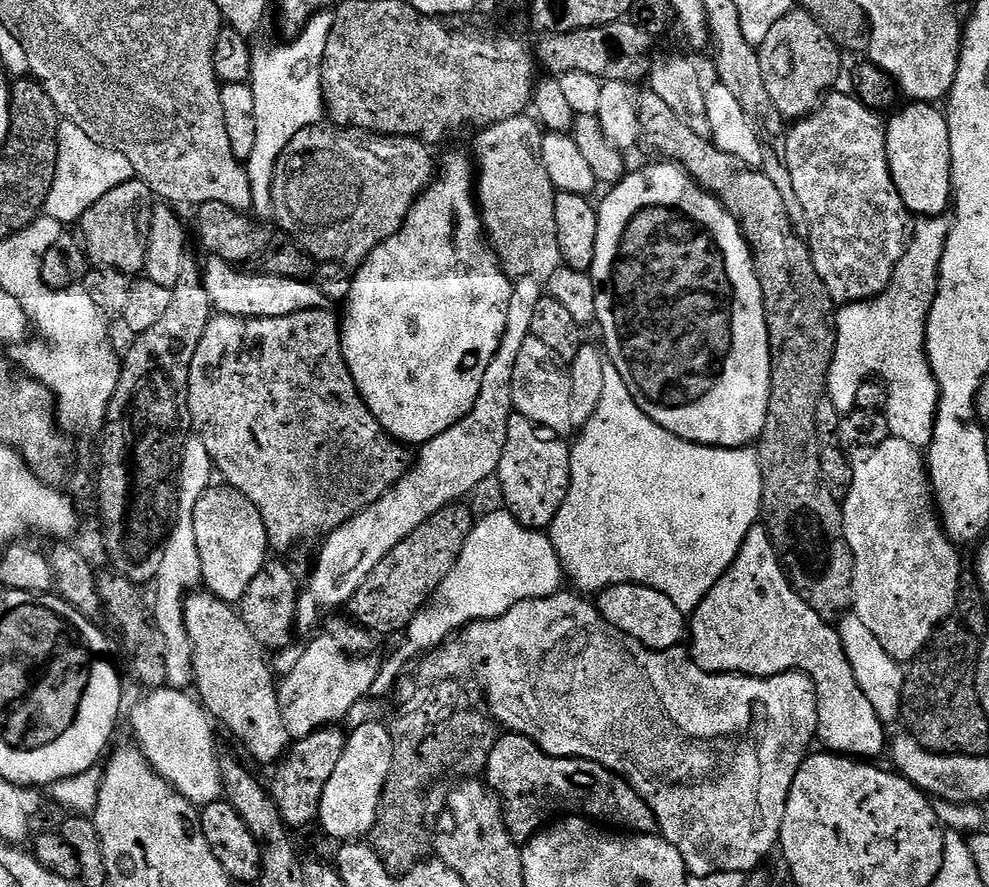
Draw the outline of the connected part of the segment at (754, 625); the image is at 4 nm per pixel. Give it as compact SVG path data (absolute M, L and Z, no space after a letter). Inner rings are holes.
M757 522L749 530L726 574L714 582L706 598L702 598L695 612L691 613L690 640L691 636L690 655L703 672L737 676L781 676L784 672L801 672L810 677L818 702L816 735L827 751L853 758L876 758L872 756L878 755L883 748L885 751L885 721L874 714L874 706L870 706L866 694L862 694L862 686L858 686L858 678L854 678L854 670L850 670L839 631L817 612L810 610L808 603L792 589L763 523Z

